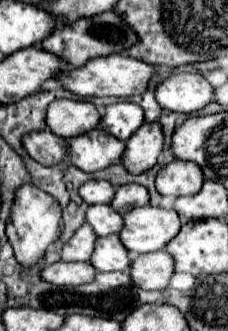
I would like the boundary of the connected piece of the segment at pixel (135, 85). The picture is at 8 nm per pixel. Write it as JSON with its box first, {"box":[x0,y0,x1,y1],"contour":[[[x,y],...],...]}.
{"box":[57,53,155,99],"contour":[[[113,53],[113,55],[107,55],[107,57],[91,59],[87,65],[83,65],[79,69],[61,71],[57,75],[57,79],[63,81],[65,89],[69,89],[71,93],[75,93],[83,99],[89,99],[89,97],[127,99],[127,97],[145,93],[153,75],[155,75],[155,67],[151,67],[149,63],[143,63],[141,59],[135,59],[135,57],[129,57],[129,55],[123,55],[123,53]]]}

